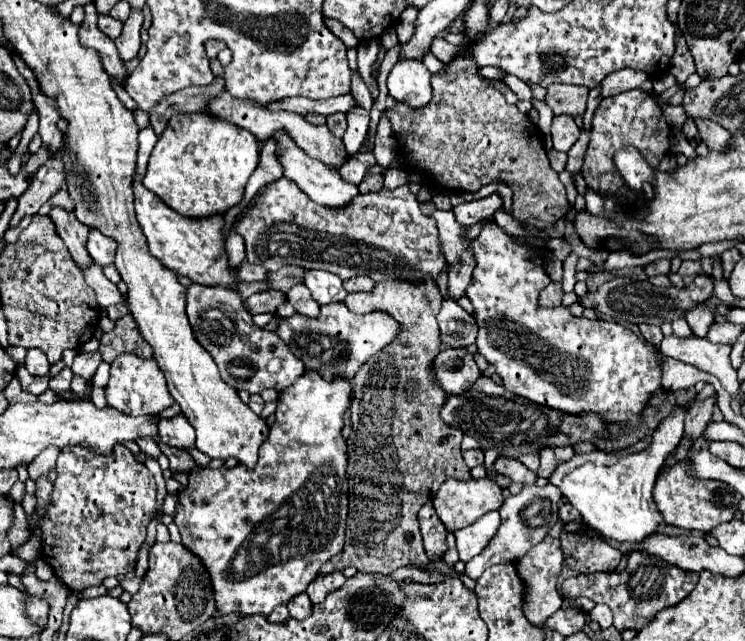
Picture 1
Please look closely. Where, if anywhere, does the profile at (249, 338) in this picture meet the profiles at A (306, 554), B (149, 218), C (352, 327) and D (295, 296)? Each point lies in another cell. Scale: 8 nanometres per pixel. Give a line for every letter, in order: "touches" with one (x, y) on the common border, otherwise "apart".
A: touches (293, 381)
B: touches (211, 285)
C: touches (291, 349)
D: apart

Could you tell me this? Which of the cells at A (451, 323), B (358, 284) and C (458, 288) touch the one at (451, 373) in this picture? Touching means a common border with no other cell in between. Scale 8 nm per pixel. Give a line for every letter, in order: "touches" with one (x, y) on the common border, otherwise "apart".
A: touches (454, 347)
B: apart
C: apart

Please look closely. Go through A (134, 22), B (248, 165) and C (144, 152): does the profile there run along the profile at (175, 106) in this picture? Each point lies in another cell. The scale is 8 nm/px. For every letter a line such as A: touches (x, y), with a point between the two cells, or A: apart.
A: apart
B: touches (179, 114)
C: touches (153, 129)

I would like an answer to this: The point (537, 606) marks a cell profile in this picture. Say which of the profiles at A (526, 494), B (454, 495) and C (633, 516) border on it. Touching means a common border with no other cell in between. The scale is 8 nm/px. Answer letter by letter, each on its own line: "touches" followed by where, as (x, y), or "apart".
A: touches (530, 548)
B: apart
C: apart

